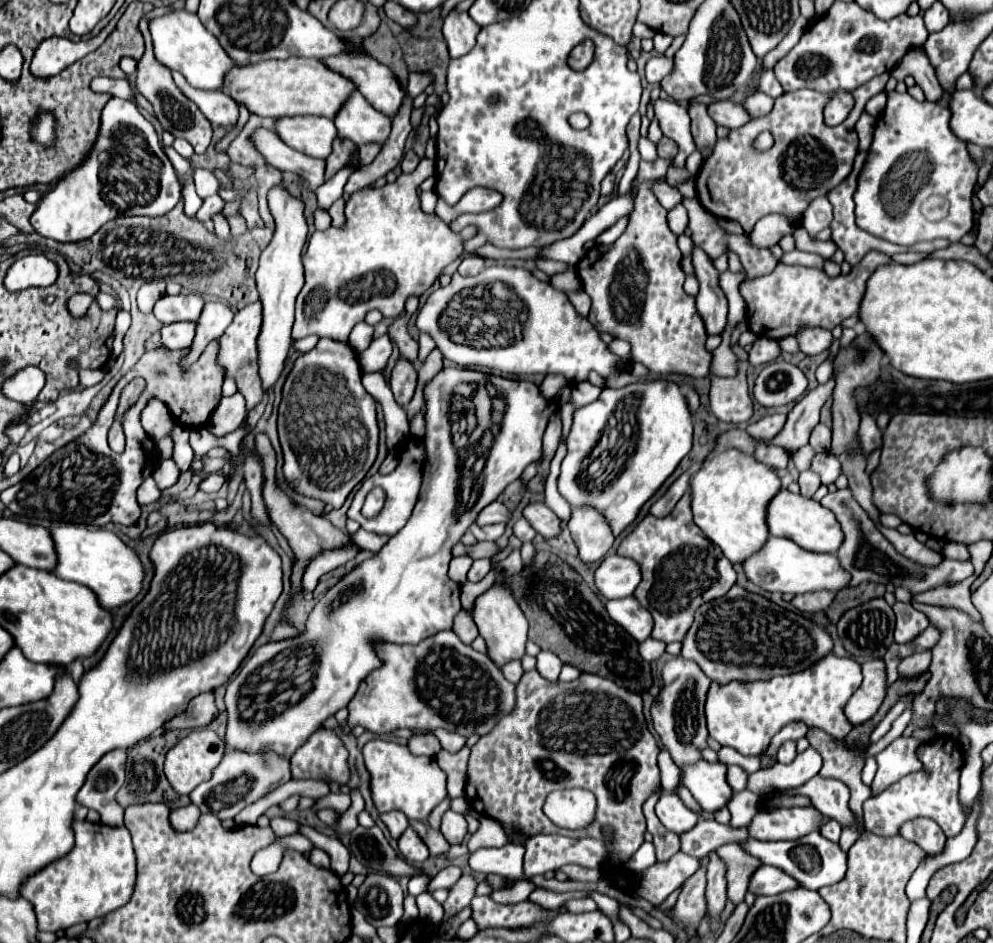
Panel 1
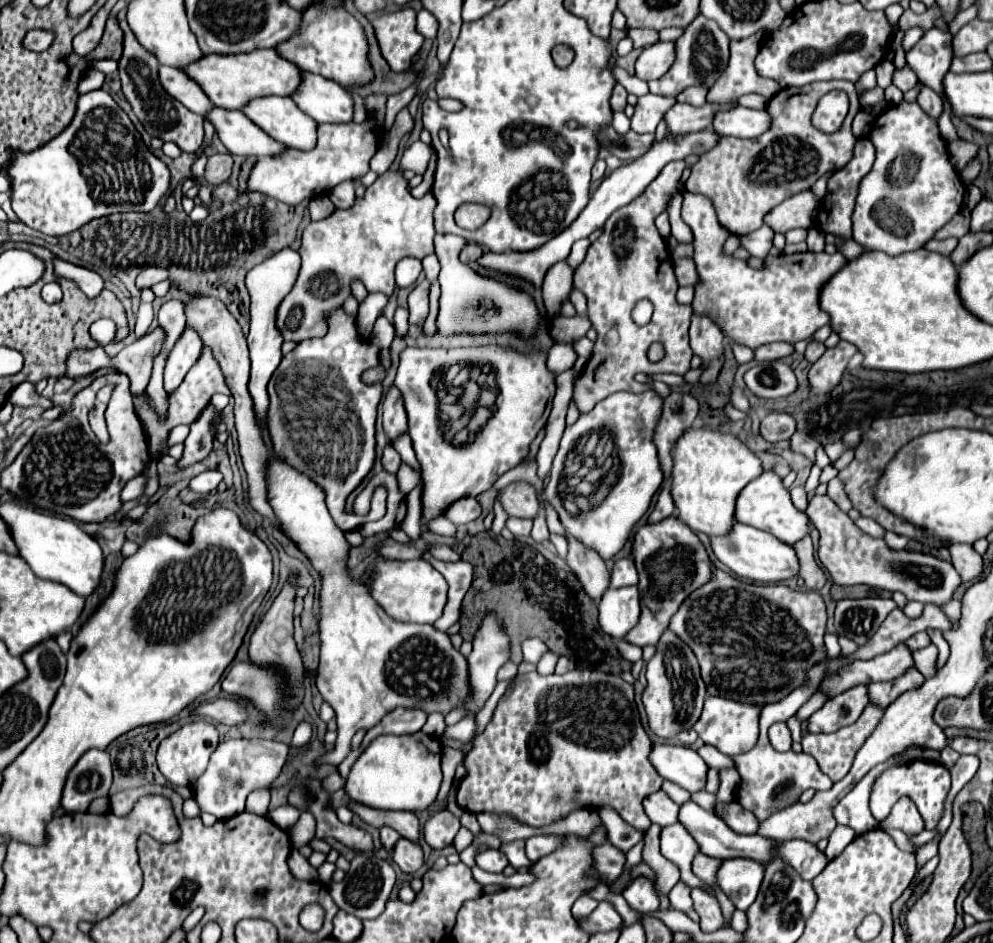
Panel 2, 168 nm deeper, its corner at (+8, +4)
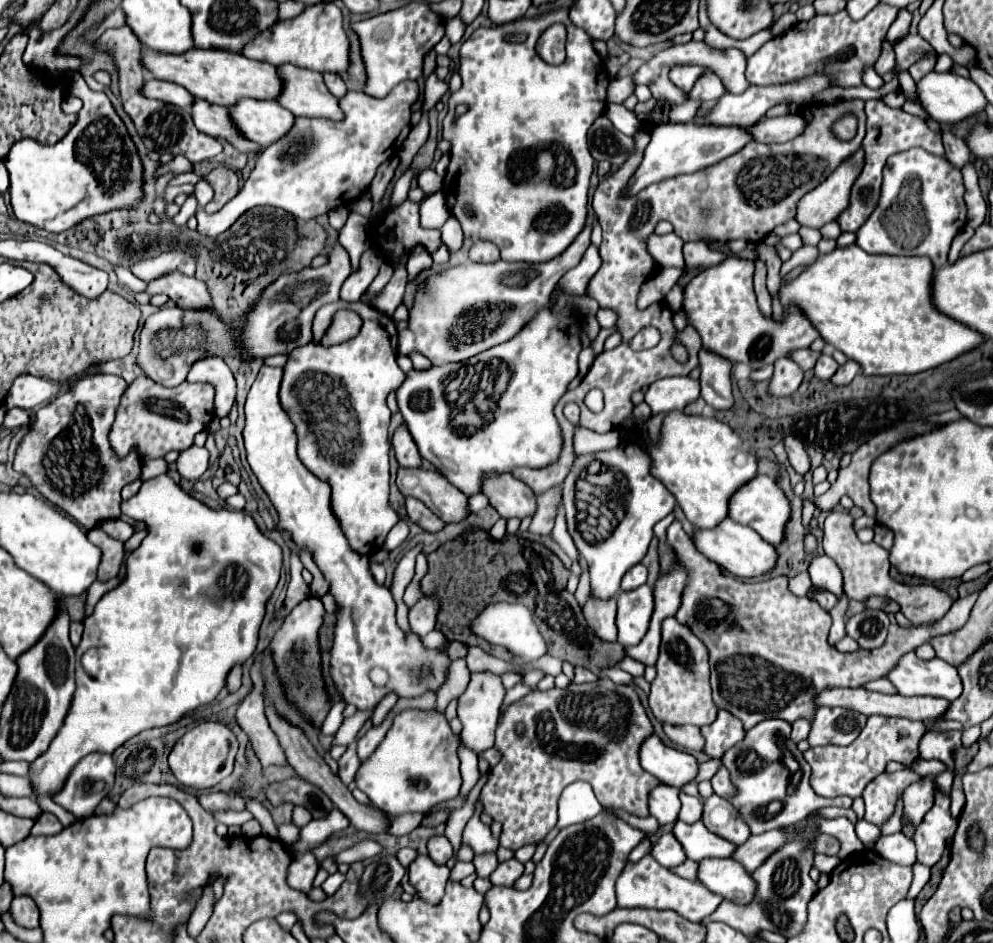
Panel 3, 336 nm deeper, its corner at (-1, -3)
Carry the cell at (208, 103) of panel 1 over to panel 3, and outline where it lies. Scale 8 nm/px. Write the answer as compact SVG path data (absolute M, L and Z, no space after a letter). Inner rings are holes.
M147 80L145 88L143 88L145 96L151 96L155 100L163 100L169 104L177 104L179 108L191 108L195 98L189 96L189 92L185 92L185 88L173 84L173 82L165 82L165 80Z

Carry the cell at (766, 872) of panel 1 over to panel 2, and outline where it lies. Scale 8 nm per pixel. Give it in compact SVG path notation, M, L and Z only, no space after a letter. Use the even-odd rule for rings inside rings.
M722 861L716 871L716 885L720 885L736 909L746 911L758 895L762 877L764 865L758 861Z

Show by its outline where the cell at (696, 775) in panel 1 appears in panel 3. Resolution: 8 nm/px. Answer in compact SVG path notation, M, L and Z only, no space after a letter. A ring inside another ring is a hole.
M655 734L641 746L641 766L661 784L679 790L693 782L699 772L699 762L693 754L665 746Z

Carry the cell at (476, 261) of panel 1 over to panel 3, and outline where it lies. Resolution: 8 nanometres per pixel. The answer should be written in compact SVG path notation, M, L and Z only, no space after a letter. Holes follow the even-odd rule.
M475 242L469 250L469 258L473 262L497 262L499 260L499 248L493 246L491 242Z

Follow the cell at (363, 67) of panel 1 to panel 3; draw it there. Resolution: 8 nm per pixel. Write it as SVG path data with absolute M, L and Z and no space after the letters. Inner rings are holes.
M321 2L311 8L307 8L301 16L291 20L279 20L273 26L273 32L269 36L261 36L261 40L253 40L249 48L245 48L245 56L261 62L269 62L275 66L283 64L295 64L299 68L315 70L315 72L333 72L343 74L347 72L351 60L349 60L349 36L343 30L343 16L341 10L333 2Z

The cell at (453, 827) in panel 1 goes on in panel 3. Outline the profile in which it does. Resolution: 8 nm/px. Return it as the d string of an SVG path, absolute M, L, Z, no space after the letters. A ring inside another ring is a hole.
M445 834L431 836L427 842L427 850L429 850L429 858L437 864L445 864L453 856L453 846Z

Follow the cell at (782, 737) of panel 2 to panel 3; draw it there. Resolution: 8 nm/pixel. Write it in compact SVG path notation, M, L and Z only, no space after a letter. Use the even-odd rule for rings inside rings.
M797 720L797 722L793 722L793 730L791 730L791 740L797 744L797 742L801 742L801 740L805 740L807 738L807 734L809 734L809 722L807 720Z

